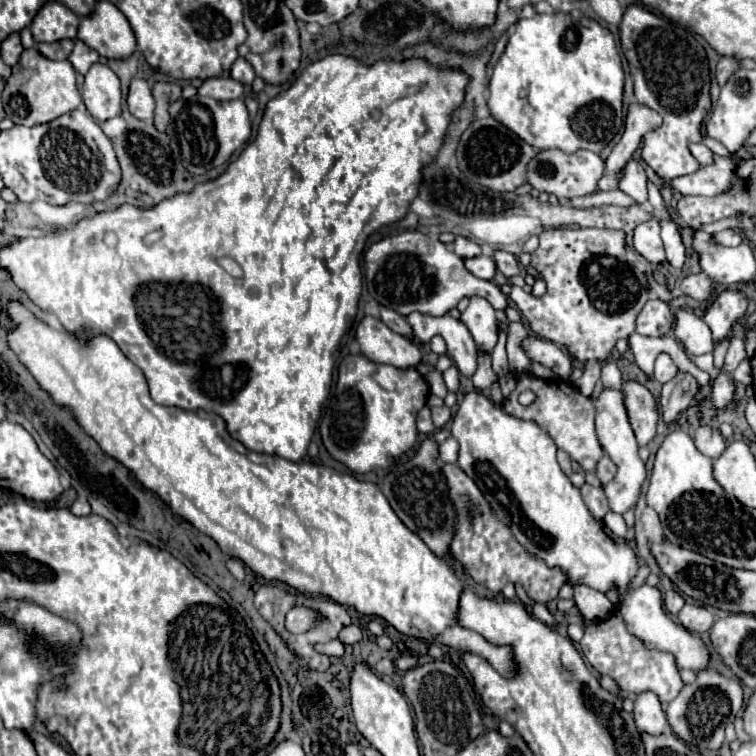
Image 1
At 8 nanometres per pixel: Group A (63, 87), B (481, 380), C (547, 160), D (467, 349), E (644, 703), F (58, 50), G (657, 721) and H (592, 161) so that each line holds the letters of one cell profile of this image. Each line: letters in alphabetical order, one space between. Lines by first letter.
A
B
C H
D
E G
F

